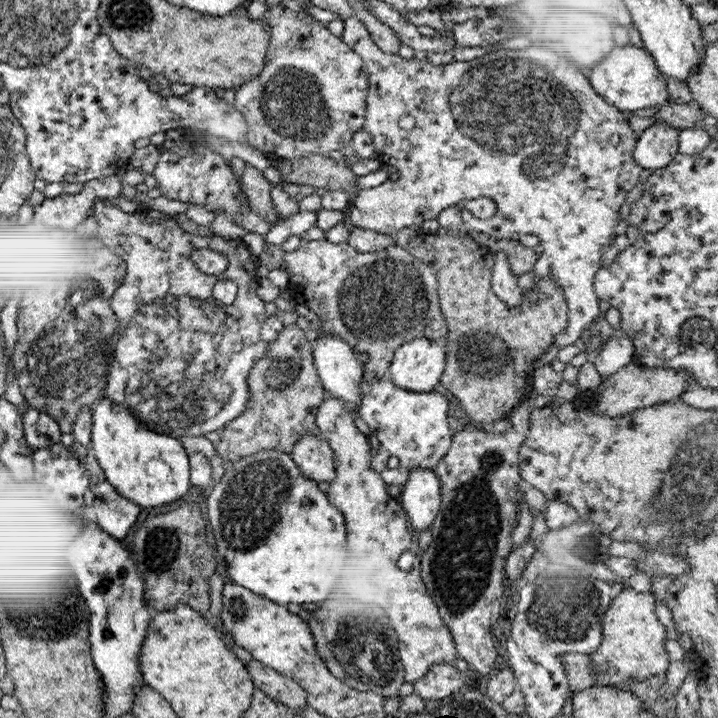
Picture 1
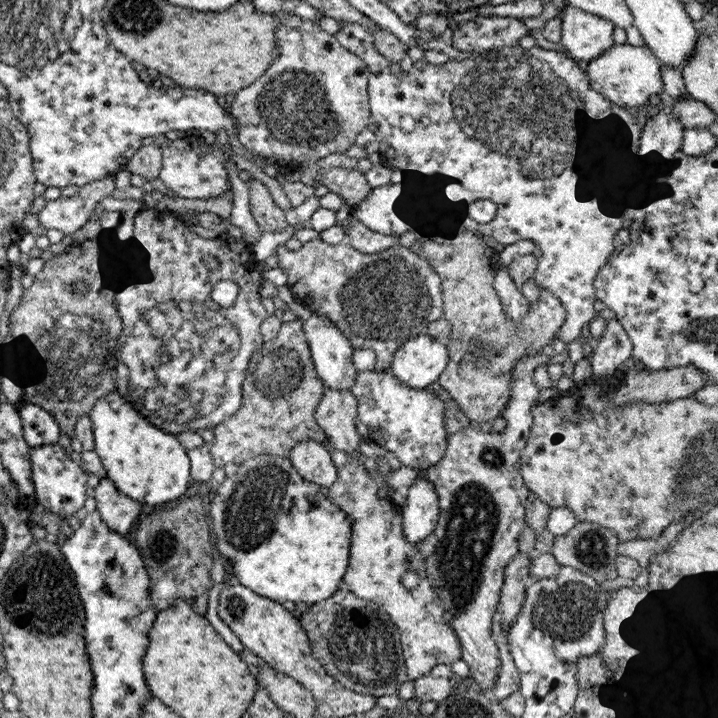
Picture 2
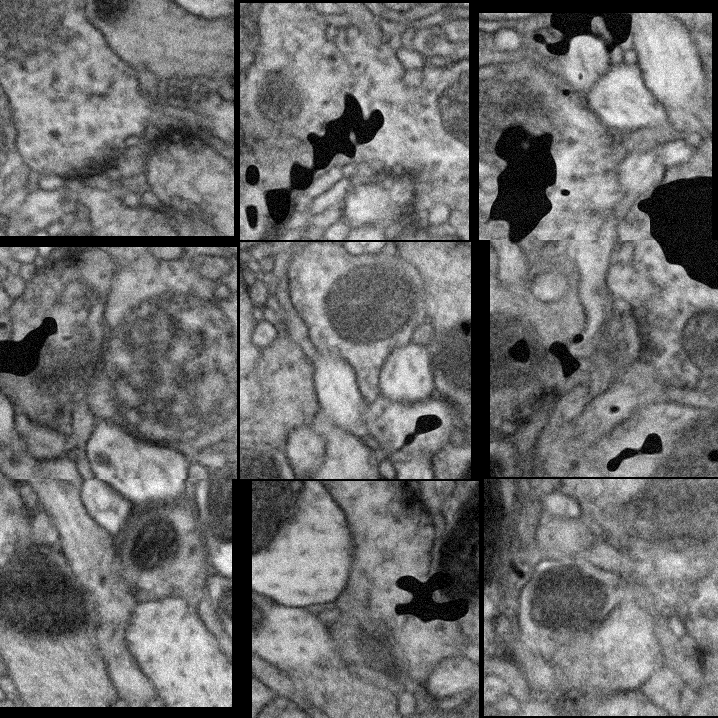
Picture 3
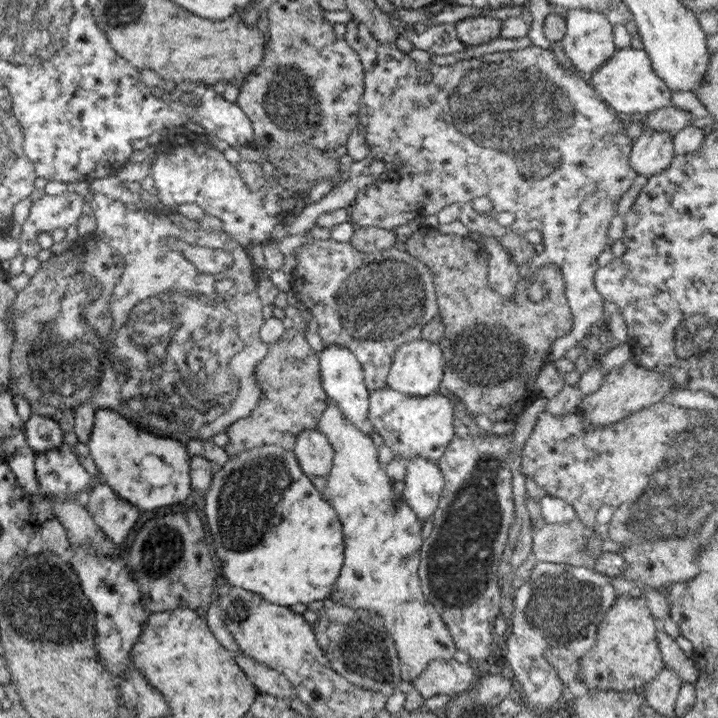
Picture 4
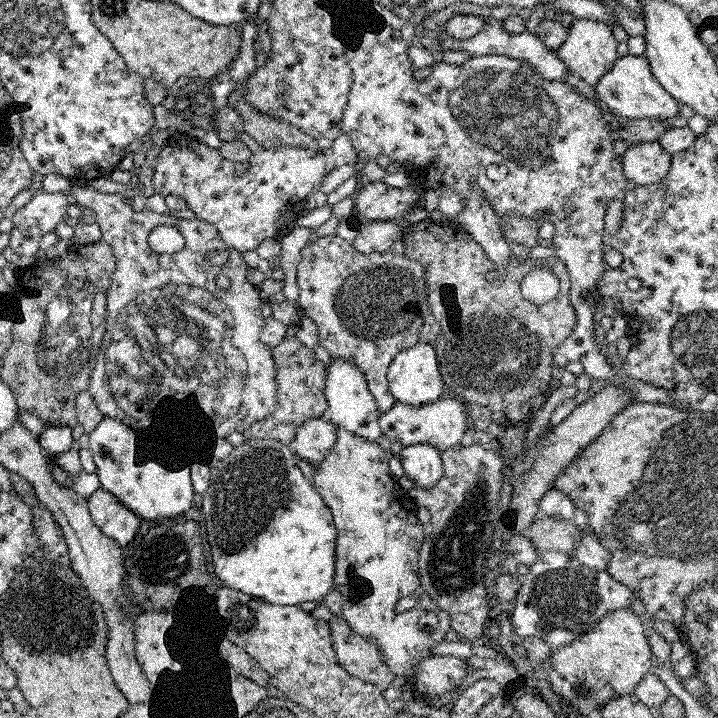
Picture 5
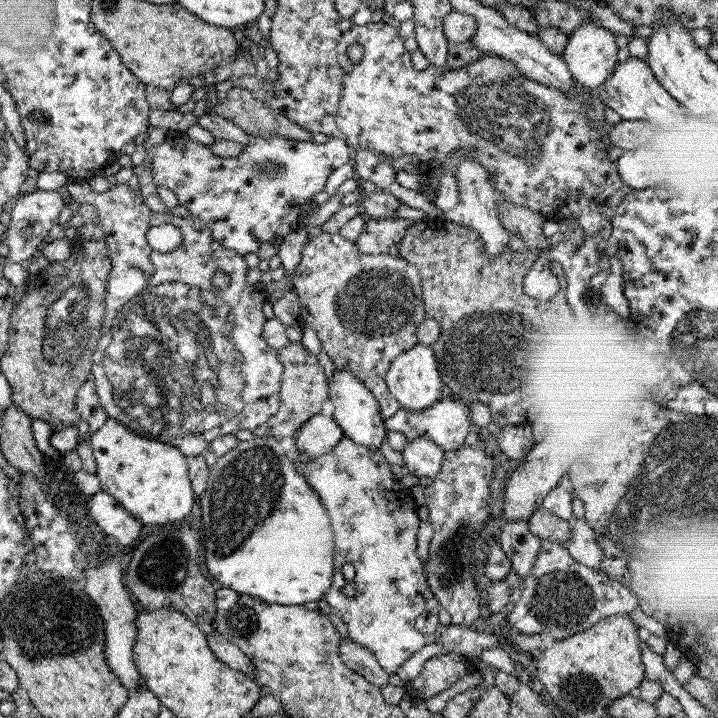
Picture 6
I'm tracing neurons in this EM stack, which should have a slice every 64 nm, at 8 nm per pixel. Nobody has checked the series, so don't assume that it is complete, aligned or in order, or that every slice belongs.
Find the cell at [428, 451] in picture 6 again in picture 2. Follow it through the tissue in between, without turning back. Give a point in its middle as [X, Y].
[418, 517]

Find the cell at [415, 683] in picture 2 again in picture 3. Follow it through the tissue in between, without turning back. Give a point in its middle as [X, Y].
[452, 677]

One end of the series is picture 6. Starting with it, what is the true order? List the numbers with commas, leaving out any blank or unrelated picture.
6, 5, 3, 4, 1, 2

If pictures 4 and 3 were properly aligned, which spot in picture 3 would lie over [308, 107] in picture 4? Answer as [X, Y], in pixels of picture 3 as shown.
[298, 110]

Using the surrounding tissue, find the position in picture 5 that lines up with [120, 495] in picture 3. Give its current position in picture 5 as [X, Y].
[128, 506]

